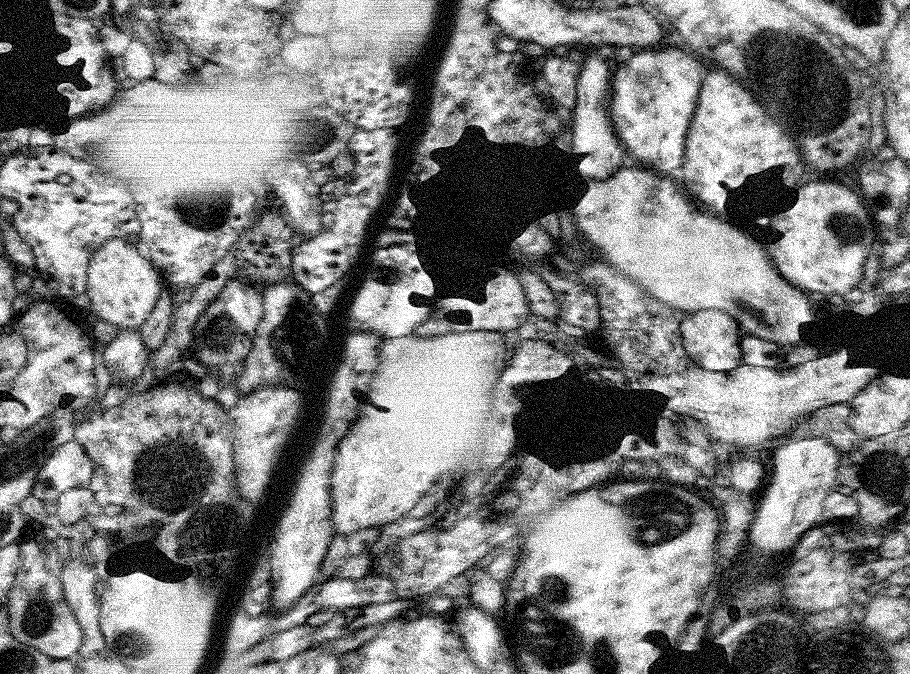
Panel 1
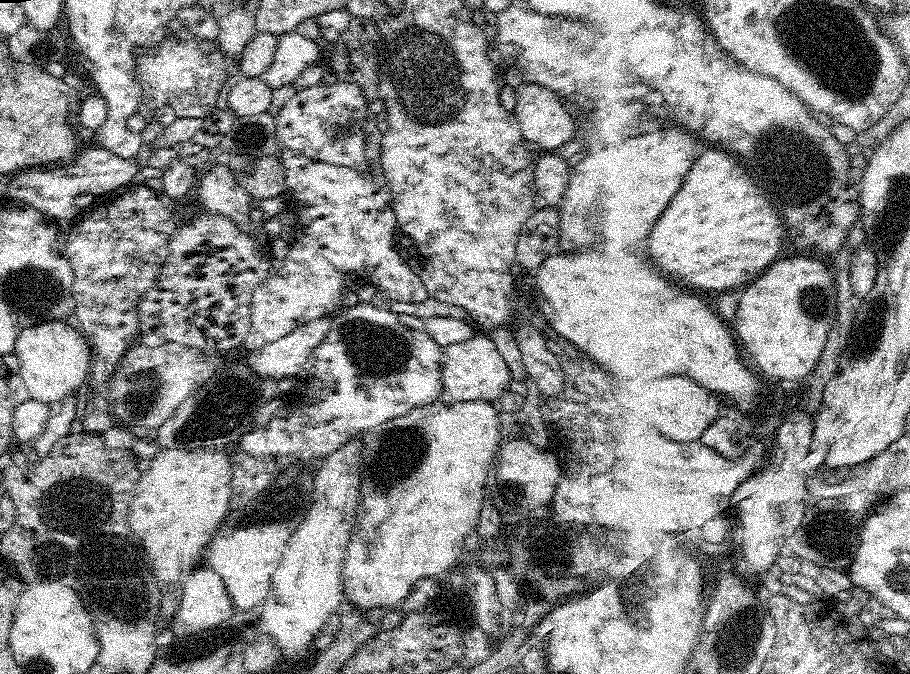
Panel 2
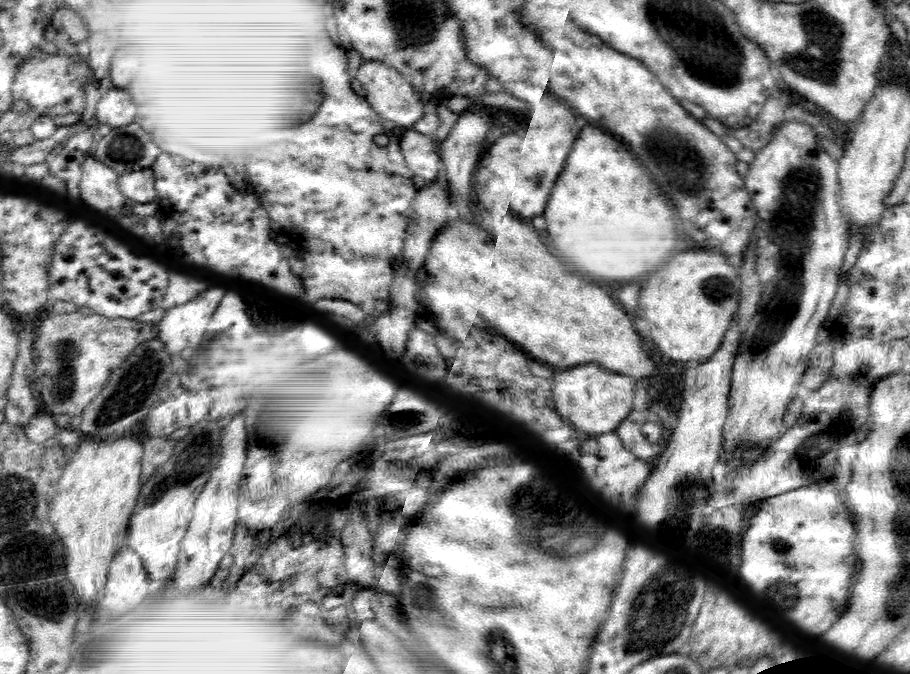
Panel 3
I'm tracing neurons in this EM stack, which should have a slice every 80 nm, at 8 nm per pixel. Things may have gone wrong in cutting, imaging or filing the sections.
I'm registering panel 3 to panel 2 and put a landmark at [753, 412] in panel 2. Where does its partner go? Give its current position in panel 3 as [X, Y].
[664, 396]

